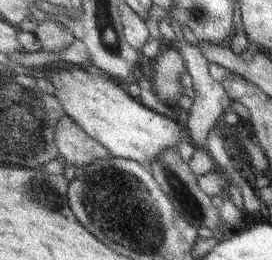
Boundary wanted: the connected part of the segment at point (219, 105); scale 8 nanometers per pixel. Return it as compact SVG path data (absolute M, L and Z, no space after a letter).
M188 42L179 47L179 52L183 56L186 64L186 72L191 76L192 86L194 88L194 101L189 109L189 116L185 130L188 131L190 137L194 142L194 148L205 148L209 144L209 132L216 130L221 122L223 114L225 114L228 107L232 107L234 102L229 96L229 92L225 90L223 82L217 82L215 78L211 78L209 74L209 60L203 56L200 47L193 47Z

